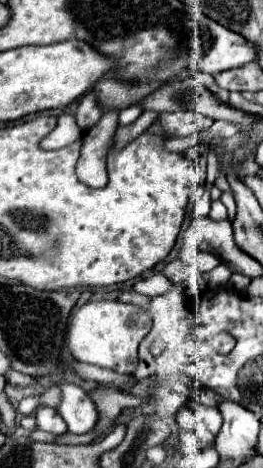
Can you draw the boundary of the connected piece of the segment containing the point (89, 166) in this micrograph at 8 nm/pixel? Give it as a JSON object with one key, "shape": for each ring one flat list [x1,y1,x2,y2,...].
{"shape":[[108,111,96,127,92,127,82,139,82,153,78,159,78,179,94,189,100,189,108,183,106,175,106,155,110,143,114,141,114,133,118,127,118,113]]}

